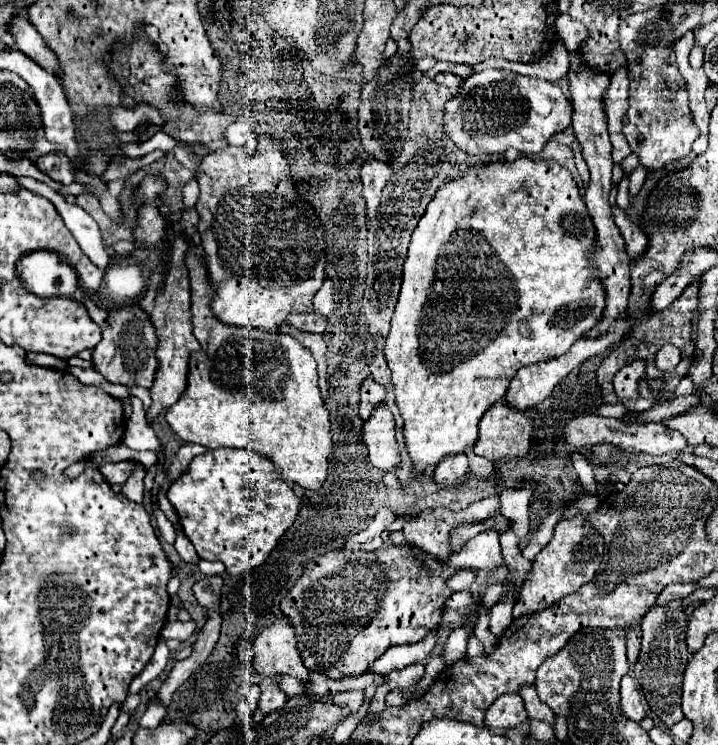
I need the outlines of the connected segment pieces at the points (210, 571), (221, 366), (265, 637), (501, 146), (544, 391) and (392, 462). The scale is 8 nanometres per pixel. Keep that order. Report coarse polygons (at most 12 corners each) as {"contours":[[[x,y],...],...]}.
{"contours":[[[200,559],[198,569],[204,575],[220,575],[222,563]],[[188,239],[194,327],[182,441],[242,447],[318,491],[332,435],[312,353],[210,313]],[[288,617],[276,619],[254,641],[254,669],[302,681],[308,669]],[[486,69],[446,135],[468,155],[532,157],[572,121],[556,83]],[[626,315],[598,339],[578,339],[562,357],[518,369],[506,403],[538,405],[584,359],[628,335]],[[378,405],[362,427],[368,457],[388,471],[400,463],[394,415]]]}

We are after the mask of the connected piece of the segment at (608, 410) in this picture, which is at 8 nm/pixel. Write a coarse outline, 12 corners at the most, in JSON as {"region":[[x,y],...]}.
{"region":[[622,403],[602,405],[594,411],[596,415],[620,419],[626,413]]}

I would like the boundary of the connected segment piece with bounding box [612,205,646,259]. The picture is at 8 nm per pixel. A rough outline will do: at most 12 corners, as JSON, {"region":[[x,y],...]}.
{"region":[[618,205],[616,225],[628,245],[628,255],[646,249],[646,235]]}

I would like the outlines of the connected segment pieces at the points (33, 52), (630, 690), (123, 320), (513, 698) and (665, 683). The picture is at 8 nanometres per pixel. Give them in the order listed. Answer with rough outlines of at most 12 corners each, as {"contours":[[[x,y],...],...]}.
{"contours":[[[14,17],[10,37],[16,49],[44,69],[60,71],[58,57],[42,35]],[[622,677],[620,705],[628,719],[646,717],[632,677]],[[136,303],[108,309],[94,369],[150,389],[156,331]],[[518,693],[486,711],[488,727],[516,727],[528,719]],[[654,605],[642,619],[632,675],[672,727],[688,665],[688,609]]]}

